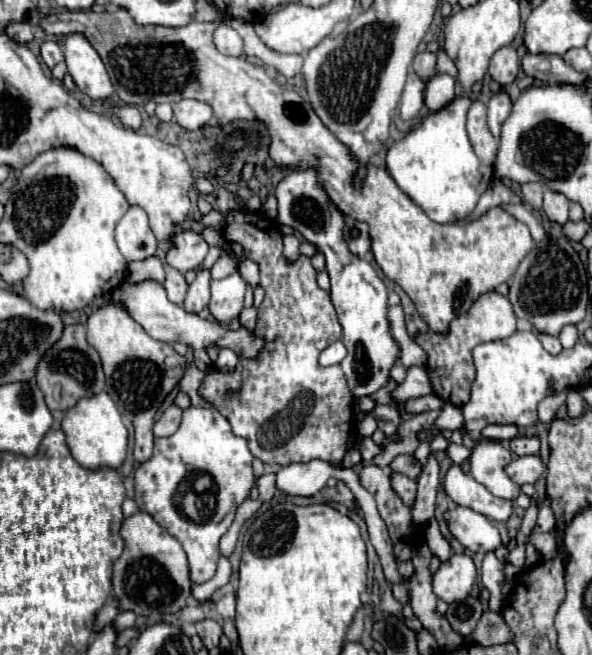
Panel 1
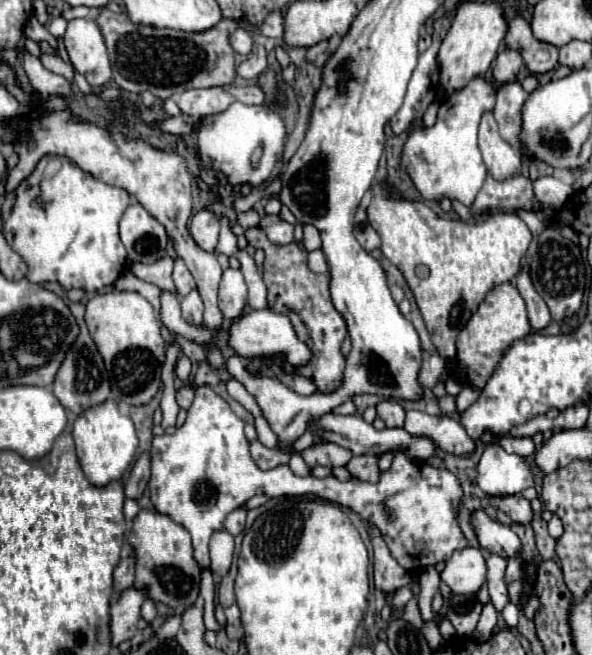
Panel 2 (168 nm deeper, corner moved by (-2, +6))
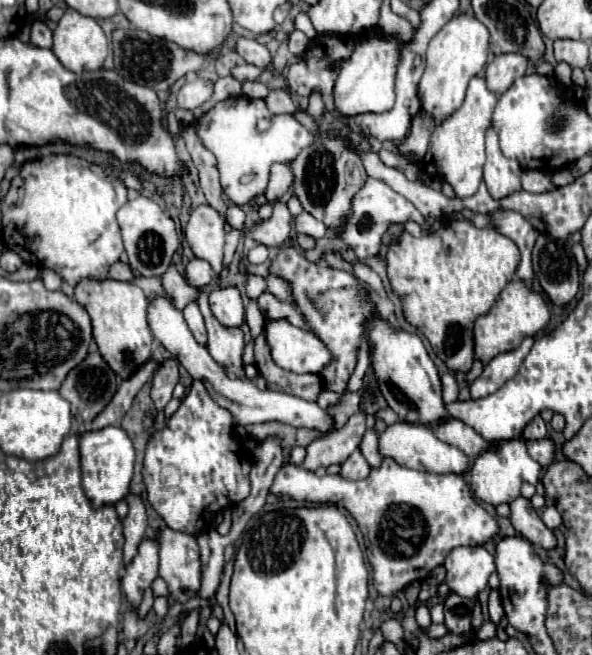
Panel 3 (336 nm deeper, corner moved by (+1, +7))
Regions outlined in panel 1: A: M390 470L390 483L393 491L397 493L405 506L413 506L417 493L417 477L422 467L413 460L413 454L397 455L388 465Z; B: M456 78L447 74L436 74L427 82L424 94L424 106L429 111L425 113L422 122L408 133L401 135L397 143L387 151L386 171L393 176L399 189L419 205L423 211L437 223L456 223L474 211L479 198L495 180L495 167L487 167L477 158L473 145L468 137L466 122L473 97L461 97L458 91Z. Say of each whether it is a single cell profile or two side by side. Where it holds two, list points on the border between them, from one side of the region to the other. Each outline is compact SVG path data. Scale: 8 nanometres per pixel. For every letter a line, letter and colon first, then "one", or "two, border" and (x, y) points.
A: two, border (391, 473), (393, 471), (400, 472), (415, 480)
B: two, border (457, 93), (442, 107), (436, 111), (429, 112)

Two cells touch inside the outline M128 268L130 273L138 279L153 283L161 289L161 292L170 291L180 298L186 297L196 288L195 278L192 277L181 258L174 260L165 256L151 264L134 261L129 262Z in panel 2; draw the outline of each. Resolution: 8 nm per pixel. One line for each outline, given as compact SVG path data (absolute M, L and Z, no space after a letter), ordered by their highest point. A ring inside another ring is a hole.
M165 256L151 264L134 261L129 262L128 265L130 273L138 279L157 285L161 292L170 291L170 293L176 294L176 287L172 279L173 267L174 259L169 256Z
M181 258L174 260L172 279L176 287L176 295L180 298L186 297L191 290L196 288L195 278L192 277L191 272Z

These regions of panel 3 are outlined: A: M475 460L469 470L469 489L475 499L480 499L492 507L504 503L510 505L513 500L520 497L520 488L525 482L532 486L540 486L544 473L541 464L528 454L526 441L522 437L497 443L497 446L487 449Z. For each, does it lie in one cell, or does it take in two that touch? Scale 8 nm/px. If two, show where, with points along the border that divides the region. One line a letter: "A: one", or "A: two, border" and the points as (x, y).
A: one

